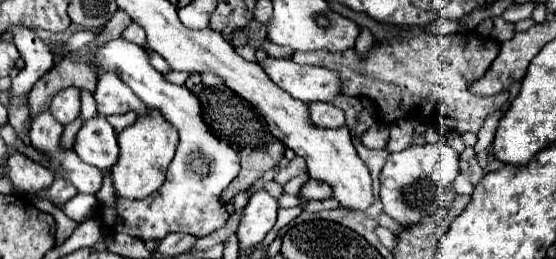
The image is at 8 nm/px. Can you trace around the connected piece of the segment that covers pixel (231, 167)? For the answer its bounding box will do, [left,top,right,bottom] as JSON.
[92,38,240,242]

